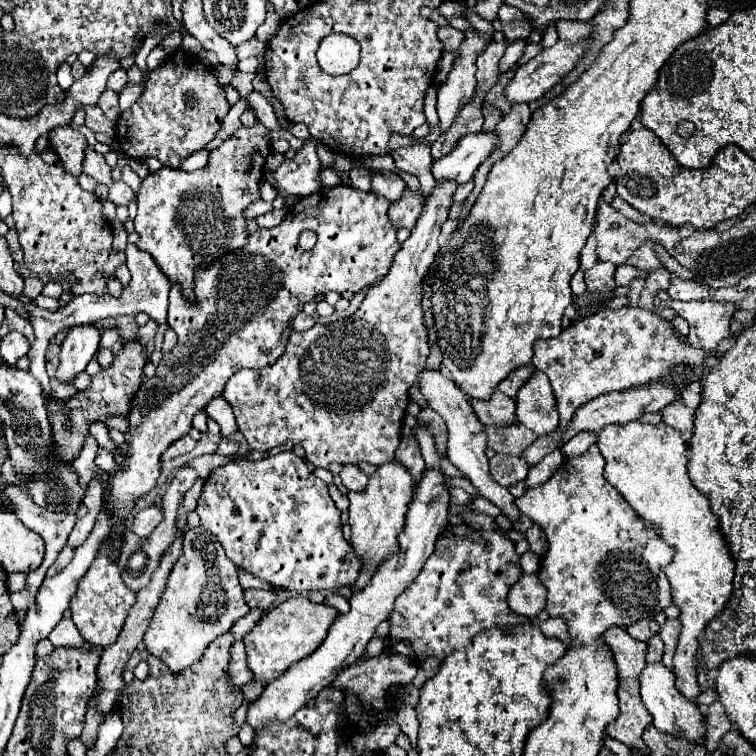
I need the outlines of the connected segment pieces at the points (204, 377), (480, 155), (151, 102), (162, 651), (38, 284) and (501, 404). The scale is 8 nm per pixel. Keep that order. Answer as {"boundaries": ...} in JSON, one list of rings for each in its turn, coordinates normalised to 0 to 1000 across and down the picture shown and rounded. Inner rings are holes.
{"boundaries":[[[[462,245],[446,247],[425,247],[419,255],[398,261],[377,284],[372,298],[361,303],[340,303],[329,311],[329,321],[313,332],[303,332],[276,353],[266,353],[258,358],[258,398],[250,398],[237,377],[226,380],[224,388],[224,414],[221,427],[234,440],[234,456],[216,470],[208,483],[208,493],[202,501],[192,501],[187,507],[187,517],[176,525],[176,544],[171,544],[173,570],[165,575],[165,589],[160,589],[160,602],[152,607],[160,612],[155,626],[144,626],[147,657],[142,660],[142,671],[149,681],[149,734],[157,734],[157,708],[155,697],[160,687],[176,673],[179,663],[200,649],[210,626],[213,626],[213,599],[237,578],[247,575],[253,567],[253,554],[258,546],[269,544],[274,533],[290,525],[298,515],[298,507],[308,493],[321,485],[345,488],[361,483],[374,467],[385,440],[382,427],[388,427],[390,417],[401,409],[403,401],[417,398],[419,390],[435,385],[478,385],[491,380],[501,366],[512,364],[520,337],[530,329],[522,303],[512,287],[515,266],[491,253],[472,253]],[[401,303],[411,303],[419,308],[419,324],[411,332],[401,332],[393,324],[396,308]]],[[[626,176],[610,184],[594,205],[575,210],[570,229],[578,242],[597,239],[602,245],[615,245],[626,237],[631,221],[655,197],[655,176]]],[[[229,75],[200,94],[200,104],[184,134],[155,157],[152,179],[168,208],[205,208],[218,221],[234,224],[250,205],[269,197],[284,181],[303,144],[298,120],[287,112],[287,104],[274,86],[255,89],[245,75]]],[[[261,697],[247,700],[242,708],[239,734],[224,758],[221,776],[205,803],[197,832],[189,840],[197,866],[210,869],[231,893],[255,880],[284,843],[300,837],[316,816],[329,811],[313,750],[298,737],[287,710]]],[[[36,366],[33,369],[33,380],[30,380],[30,388],[36,393],[52,393],[57,385],[57,372],[49,369],[49,366]]],[[[655,517],[644,530],[623,528],[623,538],[639,562],[673,562],[681,557],[681,530],[663,517]]]]}

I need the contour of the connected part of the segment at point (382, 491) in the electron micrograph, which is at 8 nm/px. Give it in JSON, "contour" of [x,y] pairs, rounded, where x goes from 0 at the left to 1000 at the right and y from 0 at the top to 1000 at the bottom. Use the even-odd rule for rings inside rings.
{"contour":[[[509,612],[504,615],[491,631],[485,644],[478,652],[462,652],[462,694],[464,694],[464,724],[478,739],[478,758],[475,766],[464,774],[464,782],[472,784],[499,758],[501,747],[528,731],[525,708],[536,700],[536,681],[541,676],[541,665],[546,663],[546,631],[530,612]]]}

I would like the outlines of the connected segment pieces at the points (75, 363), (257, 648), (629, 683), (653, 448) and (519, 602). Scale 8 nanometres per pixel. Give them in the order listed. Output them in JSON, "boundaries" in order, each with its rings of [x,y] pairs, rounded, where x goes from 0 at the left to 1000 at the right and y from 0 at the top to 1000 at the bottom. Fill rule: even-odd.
{"boundaries":[[[[123,427],[91,433],[89,446],[81,454],[81,467],[78,467],[81,480],[73,499],[83,507],[91,507],[123,475],[123,470],[131,462],[131,451],[134,451],[134,433]]],[[[403,787],[385,790],[385,792],[374,795],[372,800],[356,806],[356,811],[351,811],[337,824],[337,829],[321,840],[327,880],[335,888],[335,901],[358,903],[369,893],[374,893],[374,888],[382,880],[409,869],[433,843],[433,835],[435,835],[438,824],[443,821],[443,816],[446,816],[443,806],[438,806],[427,798],[425,800],[411,798]]],[[[808,829],[800,840],[798,840],[806,861],[811,864],[811,874],[813,874],[813,882],[816,882],[816,898],[819,898],[819,909],[816,909],[816,922],[819,922],[819,948],[813,954],[808,954],[803,959],[803,972],[827,983],[832,991],[845,991],[848,996],[858,996],[858,991],[853,988],[851,978],[848,978],[848,970],[851,964],[861,956],[861,946],[856,943],[856,938],[851,935],[848,930],[848,922],[845,922],[845,893],[848,893],[848,885],[853,882],[853,861],[856,861],[856,853],[837,845],[824,829]]],[[[832,557],[824,562],[803,562],[792,570],[792,597],[800,604],[800,634],[821,649],[837,676],[858,692],[869,708],[893,724],[893,737],[877,750],[888,771],[888,792],[898,803],[901,837],[896,861],[890,869],[890,890],[896,896],[893,909],[911,925],[922,927],[927,906],[922,903],[922,885],[927,877],[925,866],[925,837],[933,827],[959,803],[970,782],[972,745],[964,731],[964,721],[954,705],[951,687],[940,676],[940,665],[933,652],[922,649],[909,631],[909,597],[911,589],[903,583],[901,570],[882,560],[853,562]]],[[[689,758],[687,769],[673,779],[671,798],[679,811],[705,819],[713,808],[721,806],[724,776],[713,769],[708,758]]]]}

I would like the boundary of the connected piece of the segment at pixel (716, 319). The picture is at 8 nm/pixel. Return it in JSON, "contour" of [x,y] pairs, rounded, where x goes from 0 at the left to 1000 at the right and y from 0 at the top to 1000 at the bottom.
{"contour":[[[882,396],[880,401],[911,427],[909,454],[914,459],[948,470],[951,454],[964,446],[964,425],[972,414],[972,406],[959,406],[956,401],[943,398]]]}

